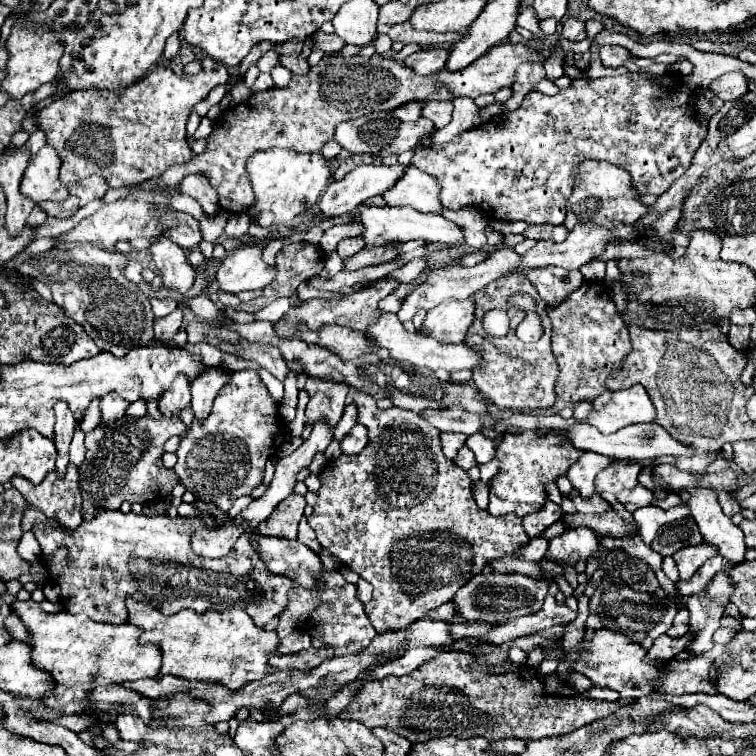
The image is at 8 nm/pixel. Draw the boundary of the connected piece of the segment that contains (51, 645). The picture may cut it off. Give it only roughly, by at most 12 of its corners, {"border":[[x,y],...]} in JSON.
{"border":[[11,608],[33,664],[57,688],[43,703],[83,715],[93,684],[157,678],[161,652],[139,626]]}

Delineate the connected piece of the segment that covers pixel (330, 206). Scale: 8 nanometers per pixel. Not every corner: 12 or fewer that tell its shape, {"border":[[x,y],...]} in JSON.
{"border":[[357,166],[331,182],[319,208],[343,216],[389,190],[405,166]]}

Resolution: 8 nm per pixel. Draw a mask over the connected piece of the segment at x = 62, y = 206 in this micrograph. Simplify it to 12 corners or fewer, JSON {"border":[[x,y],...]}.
{"border":[[79,198],[41,202],[49,216],[71,218],[79,210]]}

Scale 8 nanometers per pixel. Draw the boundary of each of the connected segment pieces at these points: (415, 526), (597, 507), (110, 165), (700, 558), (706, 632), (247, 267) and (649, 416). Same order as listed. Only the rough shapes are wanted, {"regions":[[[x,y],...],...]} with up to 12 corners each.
{"regions":[[[355,392],[369,444],[307,518],[377,632],[529,544],[441,432]],[[573,490],[569,499],[577,512],[605,513],[612,505],[593,494],[587,500]],[[221,62],[157,66],[119,92],[69,92],[37,112],[61,182],[113,188],[191,158],[185,122]],[[687,546],[673,554],[681,580],[717,556],[713,546]],[[729,570],[719,572],[705,592],[687,600],[691,612],[689,652],[713,648],[723,604],[733,592]],[[259,246],[227,254],[215,274],[221,292],[263,290],[277,270]],[[643,386],[617,390],[609,404],[589,414],[589,424],[613,434],[655,420]]]}

